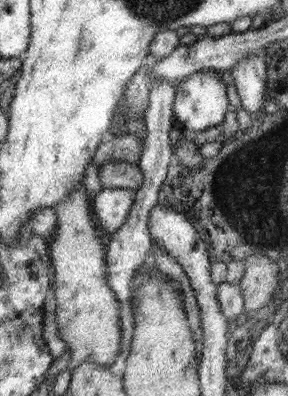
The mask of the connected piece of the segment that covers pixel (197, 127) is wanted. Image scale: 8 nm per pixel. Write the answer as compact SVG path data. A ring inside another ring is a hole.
M202 70L182 80L177 86L173 106L173 126L187 134L198 134L212 126L222 125L228 110L226 84L220 80L218 70Z

